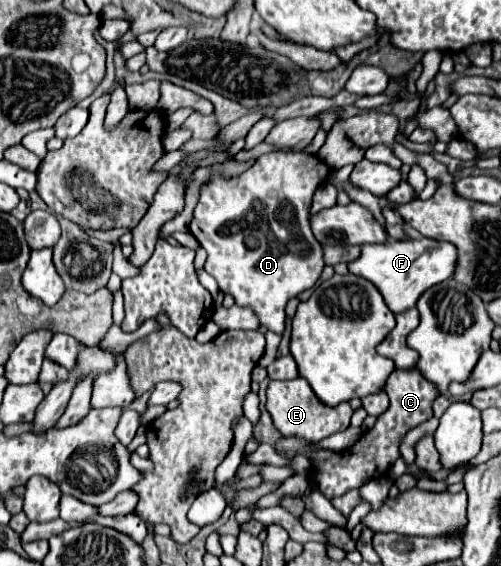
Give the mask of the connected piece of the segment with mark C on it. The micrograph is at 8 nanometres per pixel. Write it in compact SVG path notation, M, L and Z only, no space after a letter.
M416 368L410 370L394 370L384 386L386 394L390 396L390 408L378 416L378 422L372 430L364 432L362 438L348 450L344 452L308 452L308 458L314 458L318 464L314 466L314 482L320 488L320 492L326 498L334 498L334 496L342 496L352 488L360 488L362 482L366 478L380 478L386 476L390 466L394 464L394 460L400 456L400 440L404 438L404 434L430 420L432 418L432 402L438 398L436 388L432 388L432 384L422 378L422 374Z

